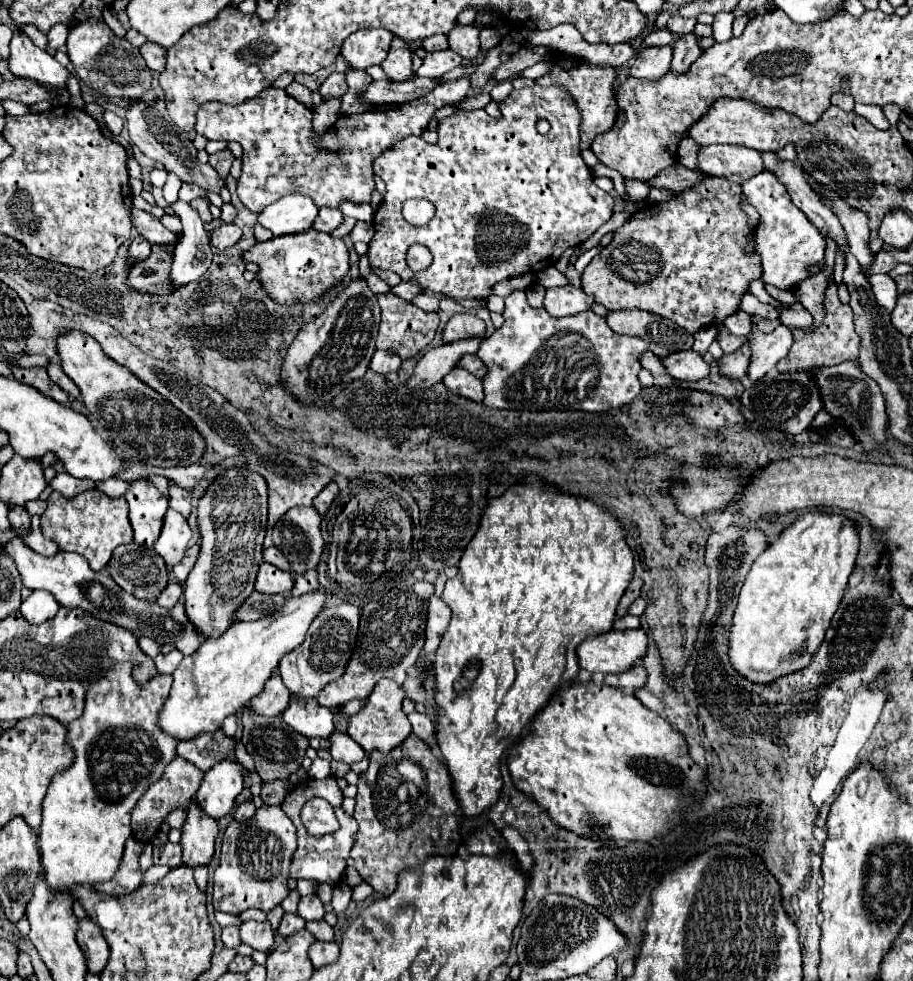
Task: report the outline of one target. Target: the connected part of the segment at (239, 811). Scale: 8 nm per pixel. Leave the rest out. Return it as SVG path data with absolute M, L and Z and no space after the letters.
M249 800L249 802L243 802L243 804L239 804L239 806L235 806L235 820L237 822L245 822L245 820L249 820L251 816L255 814L255 804Z

